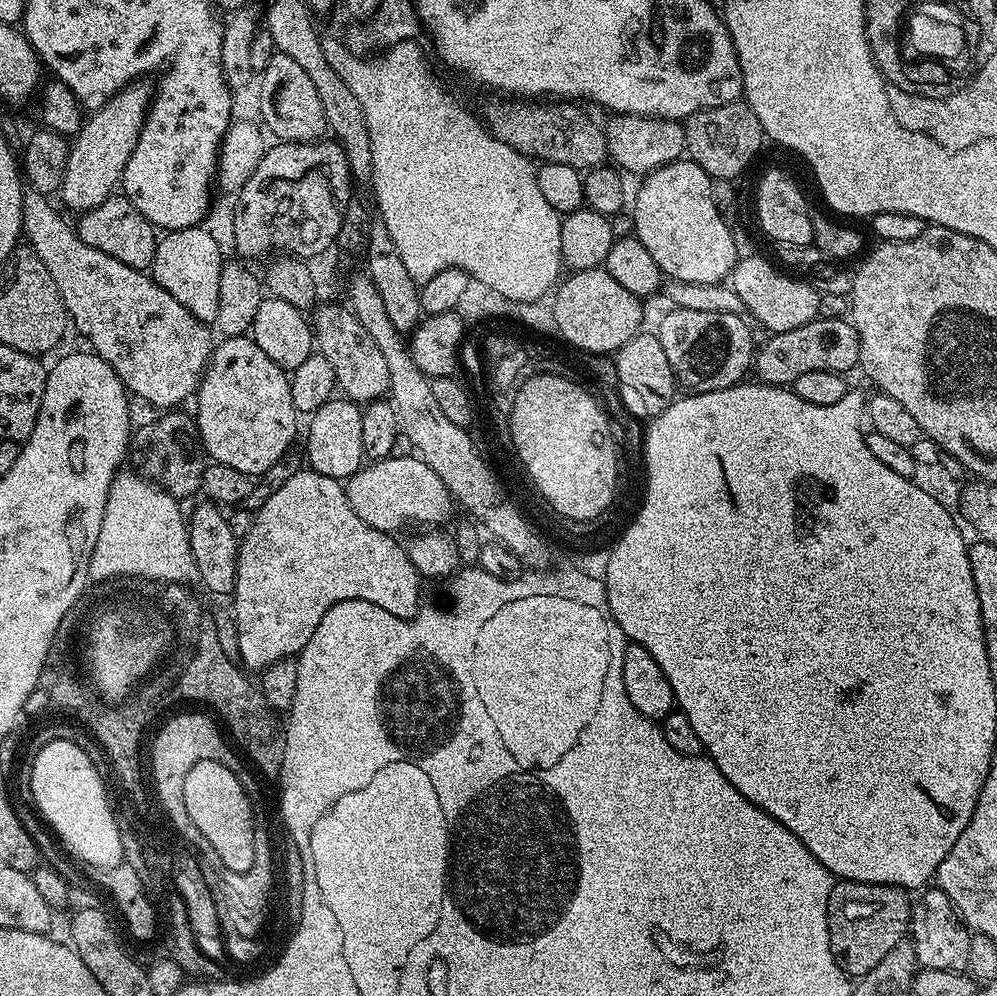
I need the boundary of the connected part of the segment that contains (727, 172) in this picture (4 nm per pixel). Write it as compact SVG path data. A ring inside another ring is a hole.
M744 102L696 111L688 116L683 125L687 157L706 170L714 180L735 181L736 176L742 175L751 166L760 147L766 144L764 127L758 122L754 110Z

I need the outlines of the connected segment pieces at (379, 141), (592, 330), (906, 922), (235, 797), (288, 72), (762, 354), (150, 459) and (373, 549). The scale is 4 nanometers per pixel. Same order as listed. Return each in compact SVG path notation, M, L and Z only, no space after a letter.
M321 39L322 53L326 56L332 69L338 75L345 77L350 90L354 92L358 103L362 106L362 113L365 114L366 128L370 136L370 150L373 151L372 175L370 185L376 191L376 208L380 211L379 223L389 232L397 247L398 257L409 271L410 278L417 282L428 281L440 271L447 268L460 268L466 272L472 280L480 280L494 290L498 290L508 300L515 300L518 303L530 303L532 301L543 301L548 292L551 293L557 287L561 279L560 268L565 267L562 258L562 219L561 213L546 202L542 190L538 190L538 178L536 177L537 165L529 157L524 156L518 150L506 146L506 142L495 140L492 133L482 123L479 115L471 116L442 85L436 81L435 71L420 64L420 52L412 48L412 44L400 44L396 52L388 52L384 60L372 60L372 64L360 64L360 60L348 60L348 52L340 48L340 44L333 44Z
M603 267L573 271L571 275L555 289L556 301L552 300L550 304L555 331L560 331L561 338L568 343L565 345L573 349L615 354L630 337L641 331L640 323L644 320L641 297L630 294L630 290L614 282Z
M833 883L828 903L830 950L849 977L861 978L906 936L912 918L909 893L892 884Z
M207 760L198 762L190 769L190 774L186 774L186 786L182 786L182 798L186 798L186 814L190 814L190 822L202 830L206 842L214 846L214 854L218 854L220 864L235 872L248 872L254 866L255 858L255 832L258 823L252 817L254 801L247 797L246 790L242 788L242 783L230 770L226 770L219 762Z
M276 50L270 58L270 63L259 73L258 84L259 80L261 116L259 119L269 133L272 131L276 135L277 141L310 144L325 135L328 124L323 114L322 101L318 98L318 92L310 80L310 75L306 74L293 58Z
M817 318L811 320L806 326L798 326L794 330L786 330L785 332L778 332L767 337L769 340L764 345L757 347L754 352L754 376L761 384L775 384L777 386L791 386L802 374L806 374L809 370L830 370L831 372L838 372L841 374L848 374L848 371L853 367L854 369L860 363L860 335L856 333L856 327L853 326L847 319L844 318Z
M168 410L160 414L157 420L152 420L141 428L139 425L130 441L130 448L134 456L136 452L137 458L140 459L139 471L153 484L160 485L164 491L184 502L187 501L187 496L197 495L200 492L206 464L205 461L200 461L196 421L189 413L187 416L182 411Z
M301 470L280 486L264 505L255 509L250 534L240 540L238 574L230 597L232 616L236 619L238 660L245 669L263 670L274 662L295 657L310 642L318 622L335 604L359 602L373 604L386 614L410 620L422 607L420 572L410 562L408 549L390 532L366 526L348 501L341 481L326 474Z

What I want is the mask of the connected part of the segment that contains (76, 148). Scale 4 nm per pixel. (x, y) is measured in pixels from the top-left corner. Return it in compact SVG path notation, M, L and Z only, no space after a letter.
M136 78L125 83L128 84L125 88L120 88L117 92L115 89L106 103L95 109L85 119L79 132L75 133L68 150L66 174L60 183L58 196L76 214L83 214L106 202L121 187L126 162L130 162L130 154L134 154L134 146L138 146L144 119L148 117L148 109L152 107L154 88L144 80L147 79Z

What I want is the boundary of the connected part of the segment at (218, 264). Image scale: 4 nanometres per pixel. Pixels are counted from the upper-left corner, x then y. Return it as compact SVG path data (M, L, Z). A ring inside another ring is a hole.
M207 227L183 228L165 231L157 239L150 275L158 286L172 294L194 316L207 326L218 318L218 282L226 257L220 253L220 244L207 232Z

